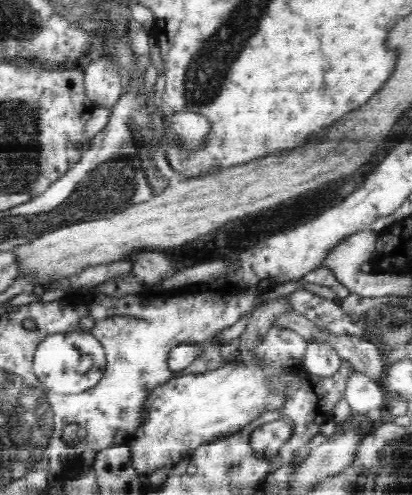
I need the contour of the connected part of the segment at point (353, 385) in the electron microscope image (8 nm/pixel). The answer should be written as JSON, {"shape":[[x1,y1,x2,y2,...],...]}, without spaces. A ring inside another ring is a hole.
{"shape":[[356,370,356,374,348,379,347,395,344,398,353,413,367,415,370,410,381,410,382,406,386,406,388,394,380,383]]}

